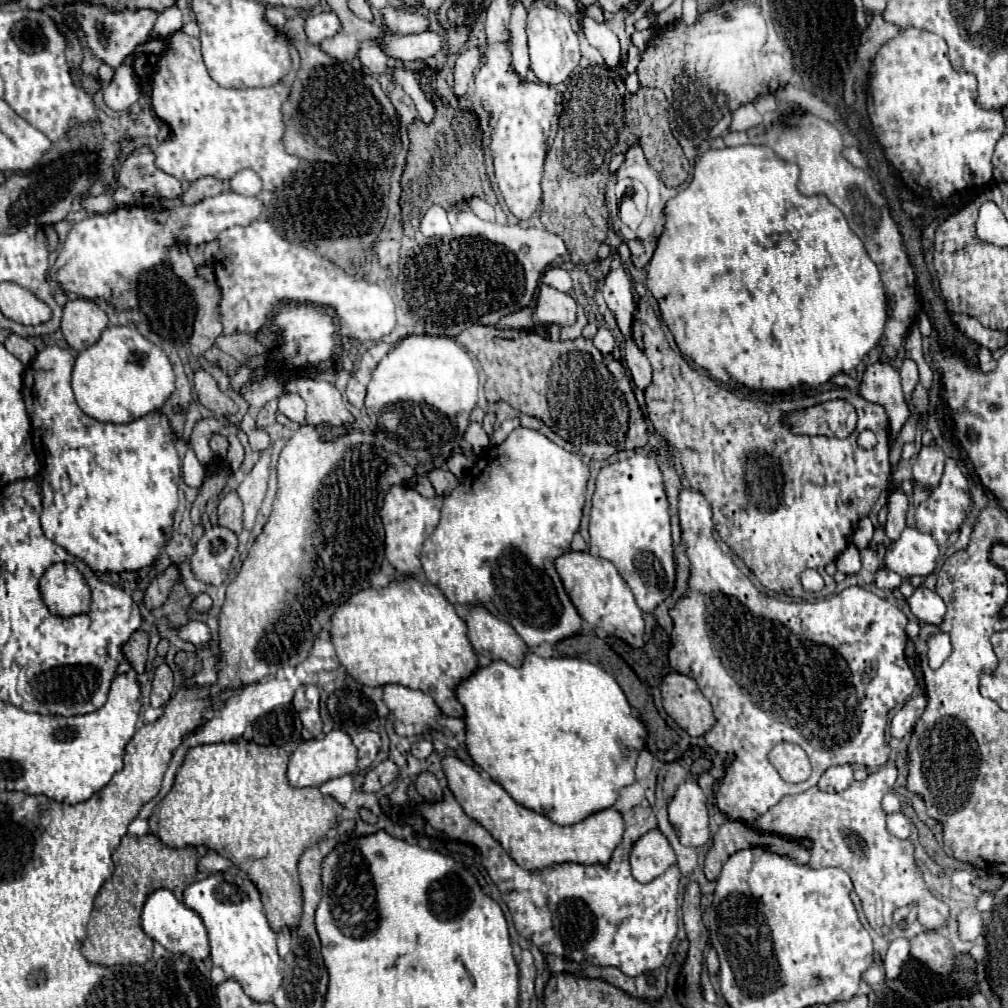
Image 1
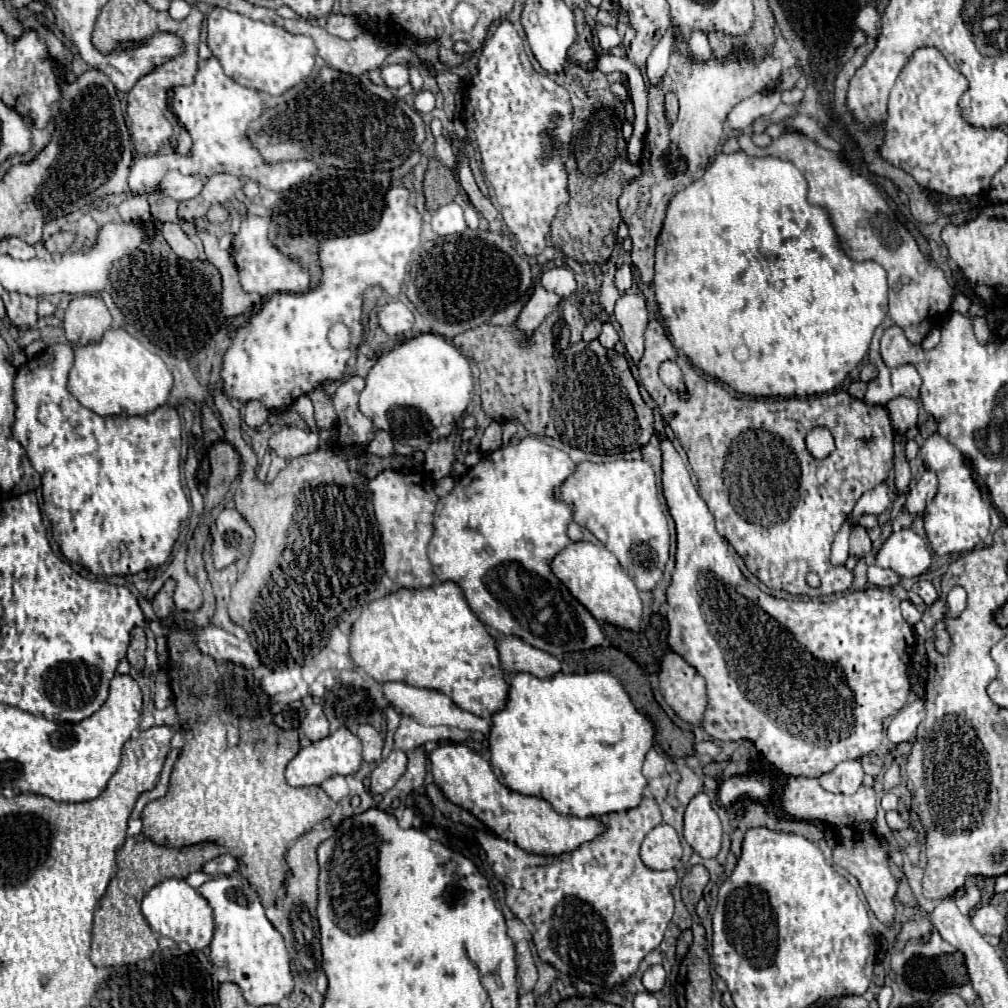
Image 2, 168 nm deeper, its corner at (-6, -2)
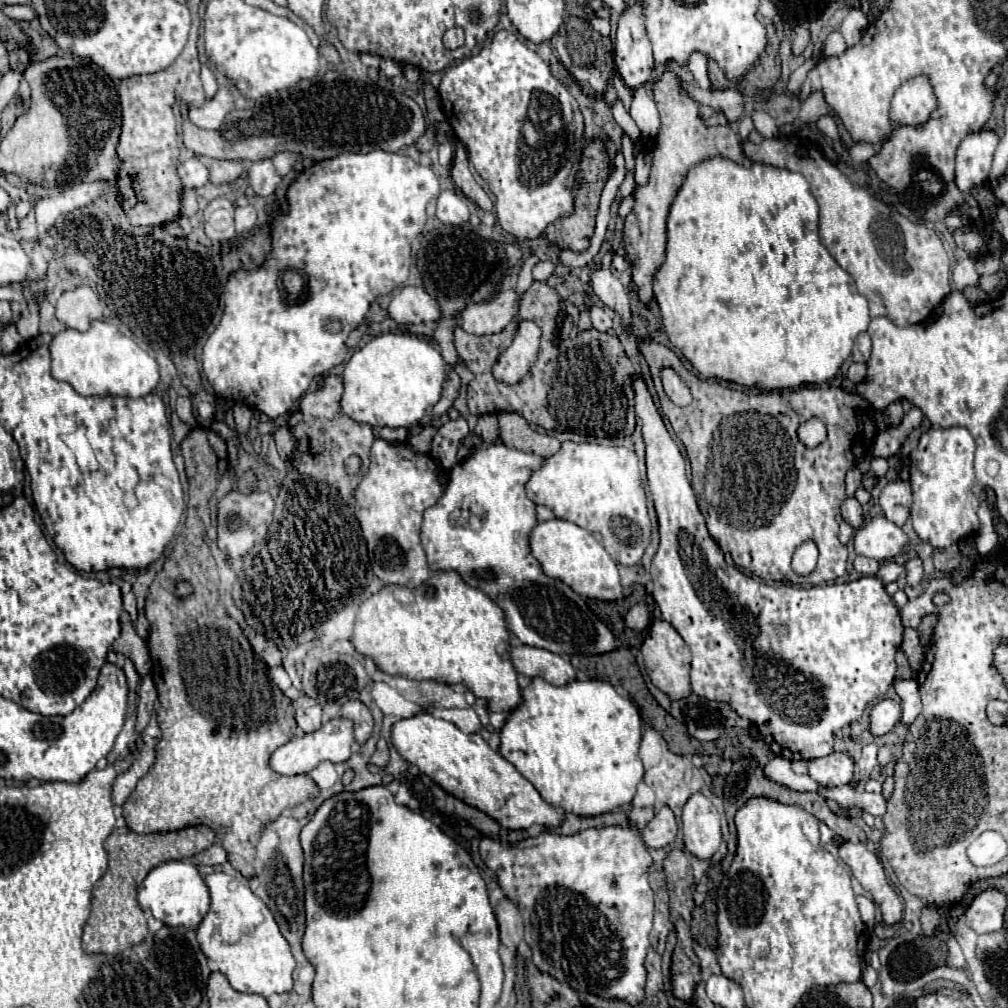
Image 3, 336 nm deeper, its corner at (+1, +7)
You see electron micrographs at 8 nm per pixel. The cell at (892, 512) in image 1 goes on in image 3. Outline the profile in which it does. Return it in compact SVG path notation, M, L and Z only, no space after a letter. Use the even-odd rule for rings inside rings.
M853 363L853 365L849 367L849 371L847 371L847 377L849 377L849 381L853 381L853 383L861 383L861 381L865 379L865 373L867 373L865 363Z

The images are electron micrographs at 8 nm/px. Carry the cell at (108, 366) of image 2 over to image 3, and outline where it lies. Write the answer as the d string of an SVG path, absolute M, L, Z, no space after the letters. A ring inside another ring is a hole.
M93 321L91 327L81 333L65 329L53 335L49 343L51 351L51 375L57 381L69 383L79 395L121 395L121 397L145 397L159 383L159 367L131 337L125 337L115 325L107 321Z

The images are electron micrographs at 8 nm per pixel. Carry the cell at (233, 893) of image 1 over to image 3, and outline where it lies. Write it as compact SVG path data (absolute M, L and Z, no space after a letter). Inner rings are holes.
M223 871L205 875L205 881L211 893L211 909L197 927L197 941L207 959L215 961L231 987L241 993L259 993L269 997L273 993L291 991L295 959L267 905L253 895L245 883Z

